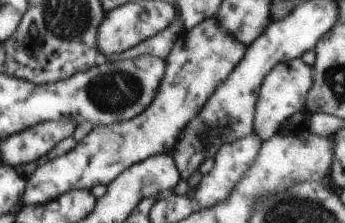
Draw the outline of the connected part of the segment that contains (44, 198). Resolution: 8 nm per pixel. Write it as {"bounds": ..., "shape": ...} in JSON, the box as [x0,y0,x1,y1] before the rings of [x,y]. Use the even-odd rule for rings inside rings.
{"bounds":[21,18,243,207],"shape":[[[215,18],[203,21],[193,30],[186,30],[167,56],[166,71],[153,104],[130,121],[93,127],[73,150],[36,168],[27,179],[21,196],[23,207],[47,204],[65,192],[92,190],[99,184],[108,185],[133,164],[161,152],[169,152],[187,122],[199,114],[201,106],[231,74],[243,54],[243,44],[231,34],[223,32]]]}

